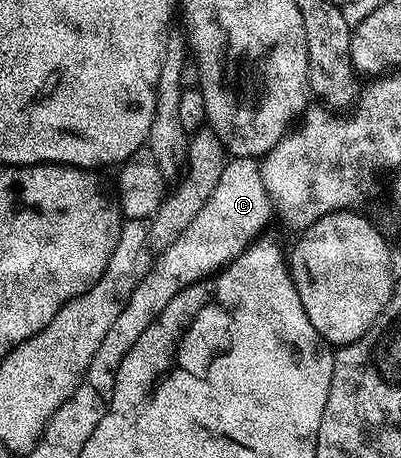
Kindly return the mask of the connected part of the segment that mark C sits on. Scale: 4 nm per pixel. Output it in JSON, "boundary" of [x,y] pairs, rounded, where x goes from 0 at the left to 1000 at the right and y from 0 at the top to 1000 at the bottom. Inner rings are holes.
{"boundary":[[[633,352],[566,354],[509,456],[489,465],[479,491],[449,509],[441,526],[411,541],[397,555],[404,557],[397,566],[392,559],[382,568],[364,603],[339,622],[319,666],[309,666],[309,683],[279,701],[279,718],[269,718],[259,745],[249,745],[249,762],[239,762],[229,777],[209,834],[229,841],[229,849],[239,849],[254,871],[272,876],[279,849],[289,849],[289,806],[299,806],[299,788],[309,788],[319,762],[339,753],[349,727],[359,727],[359,718],[369,718],[369,710],[394,697],[397,683],[439,640],[476,627],[481,618],[496,618],[501,609],[541,600],[581,566],[599,561],[603,546],[661,507],[653,502],[673,478],[673,461],[678,437],[663,410],[656,367]]]}

